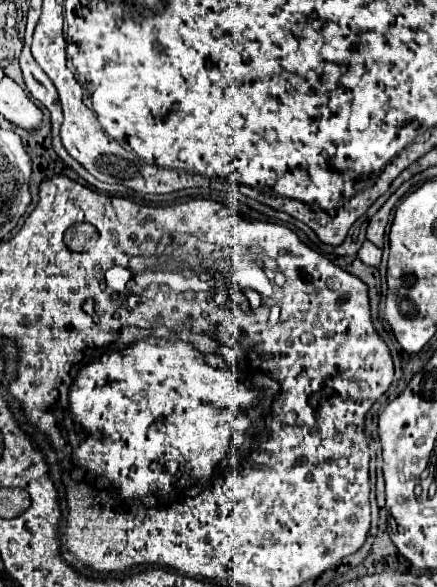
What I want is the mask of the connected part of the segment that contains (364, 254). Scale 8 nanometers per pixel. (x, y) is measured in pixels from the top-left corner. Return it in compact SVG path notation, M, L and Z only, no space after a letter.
M364 241L362 247L360 247L360 251L358 251L358 257L360 257L364 263L368 263L370 267L378 267L378 265L380 265L380 259L382 259L382 249L376 247L376 245L370 243L370 241Z

